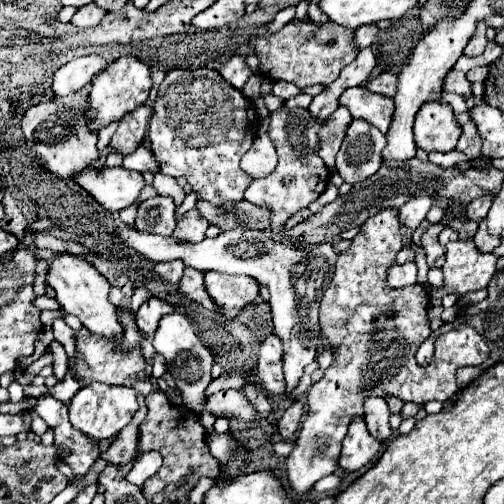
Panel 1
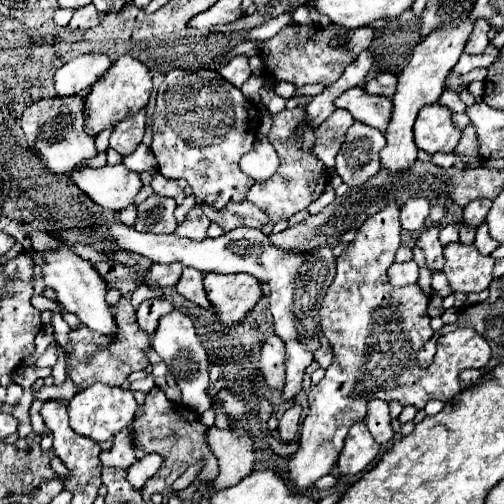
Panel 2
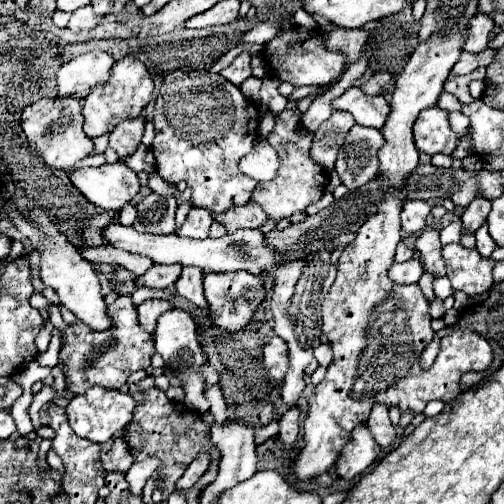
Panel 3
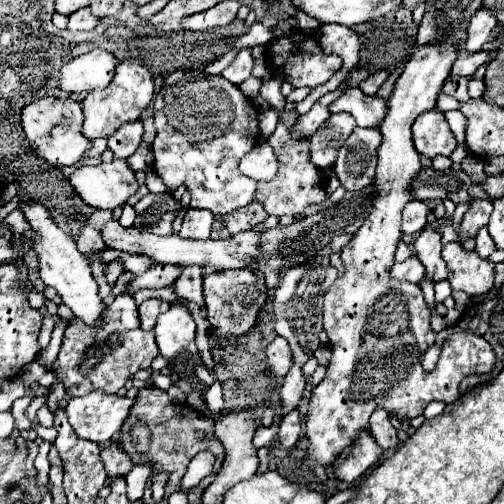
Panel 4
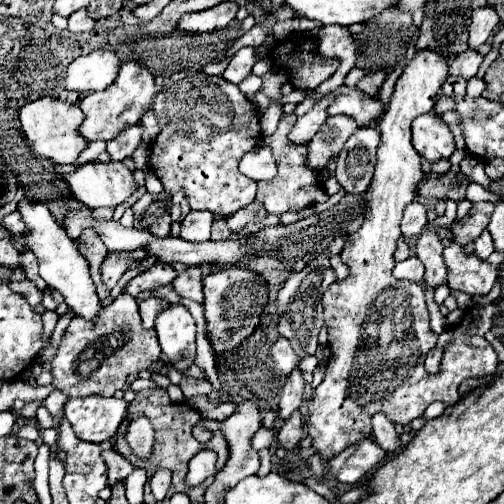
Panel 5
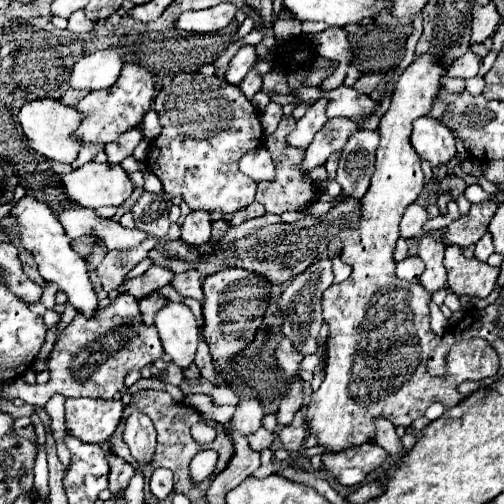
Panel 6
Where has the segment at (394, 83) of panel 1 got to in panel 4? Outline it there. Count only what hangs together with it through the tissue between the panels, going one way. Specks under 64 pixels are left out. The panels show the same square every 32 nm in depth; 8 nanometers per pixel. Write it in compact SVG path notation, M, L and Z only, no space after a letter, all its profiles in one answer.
M380 70L376 74L372 74L366 82L360 82L360 90L368 96L376 96L378 90L382 88L382 84L388 80L388 72L386 70Z

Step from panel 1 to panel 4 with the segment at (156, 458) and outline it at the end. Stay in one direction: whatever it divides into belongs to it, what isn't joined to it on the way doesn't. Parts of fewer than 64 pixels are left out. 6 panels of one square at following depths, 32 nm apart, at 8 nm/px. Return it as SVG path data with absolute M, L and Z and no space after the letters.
M152 460L136 464L128 474L126 474L126 482L128 482L128 498L142 498L144 486L150 478L150 474L154 472L154 464Z

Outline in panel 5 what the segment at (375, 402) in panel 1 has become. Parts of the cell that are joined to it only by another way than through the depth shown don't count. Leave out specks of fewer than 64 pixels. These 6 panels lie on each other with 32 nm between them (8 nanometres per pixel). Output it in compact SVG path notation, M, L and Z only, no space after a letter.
M376 412L372 416L372 438L386 452L398 452L400 450L400 438L394 430L394 424L386 418L384 412Z

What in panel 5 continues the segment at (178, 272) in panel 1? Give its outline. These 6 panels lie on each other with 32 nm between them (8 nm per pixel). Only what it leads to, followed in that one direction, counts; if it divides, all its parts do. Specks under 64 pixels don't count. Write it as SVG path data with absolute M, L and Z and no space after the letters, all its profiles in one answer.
M154 264L150 266L146 272L138 274L134 280L130 280L124 288L124 292L130 292L130 296L136 296L142 290L156 290L160 286L172 284L172 280L176 278L176 270L172 266L166 264Z

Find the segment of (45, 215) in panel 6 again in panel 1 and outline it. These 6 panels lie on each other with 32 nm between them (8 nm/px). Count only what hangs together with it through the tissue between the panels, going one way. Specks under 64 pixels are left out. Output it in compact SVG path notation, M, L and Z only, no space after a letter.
M58 254L50 266L48 266L48 276L46 276L46 284L50 284L56 290L56 300L60 302L60 306L66 310L66 314L78 316L80 322L92 332L102 336L104 340L108 340L110 344L114 344L114 348L118 348L120 352L128 354L126 348L122 348L122 340L124 340L124 326L118 322L118 306L114 306L108 300L110 294L110 282L86 260L82 260L80 256L72 256L72 254Z

